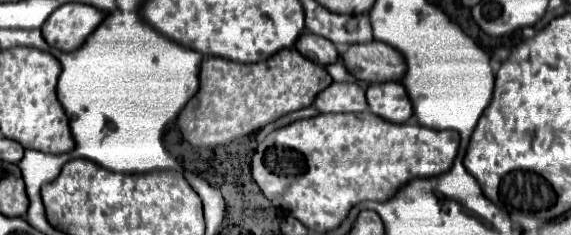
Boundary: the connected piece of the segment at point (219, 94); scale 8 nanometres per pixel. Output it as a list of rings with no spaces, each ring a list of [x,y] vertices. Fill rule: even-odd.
[[[280,51],[272,59],[266,59],[264,63],[232,63],[228,59],[216,59],[216,57],[206,57],[202,61],[200,69],[200,89],[198,93],[188,101],[188,105],[180,111],[178,115],[178,127],[182,131],[182,137],[192,145],[192,147],[220,147],[226,145],[238,137],[246,137],[268,123],[298,111],[306,109],[316,101],[316,95],[324,91],[332,83],[332,77],[328,71],[308,59],[304,59],[298,51]]]

